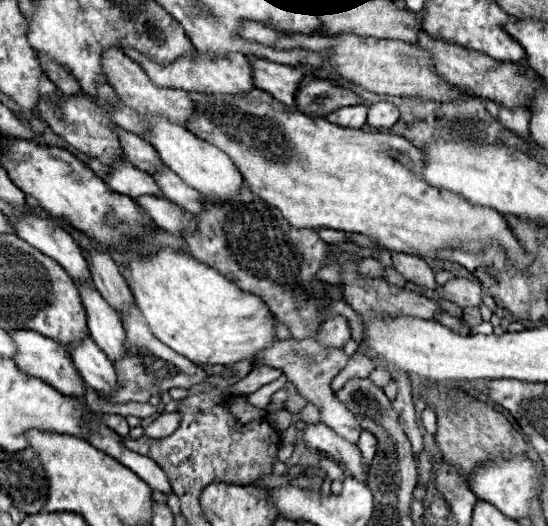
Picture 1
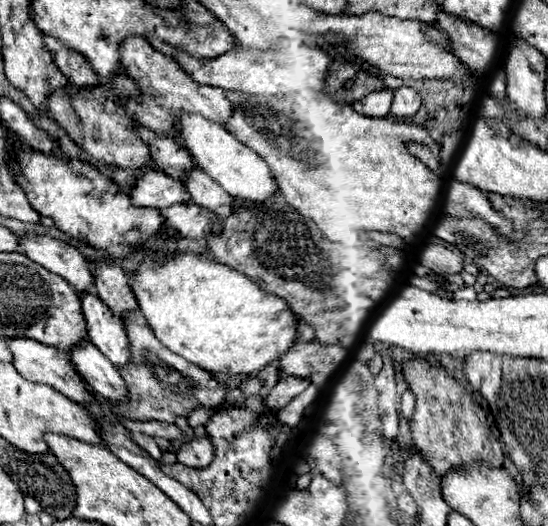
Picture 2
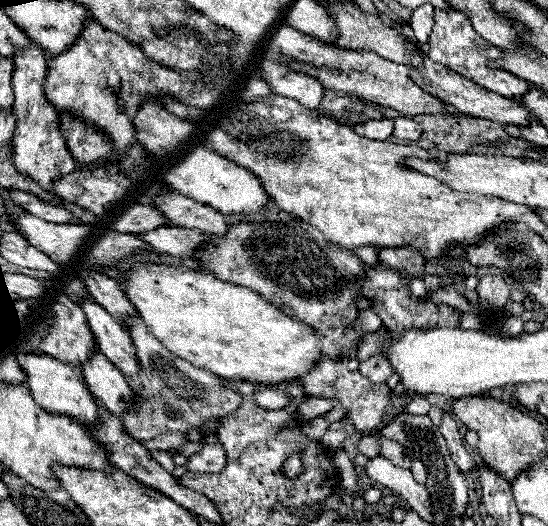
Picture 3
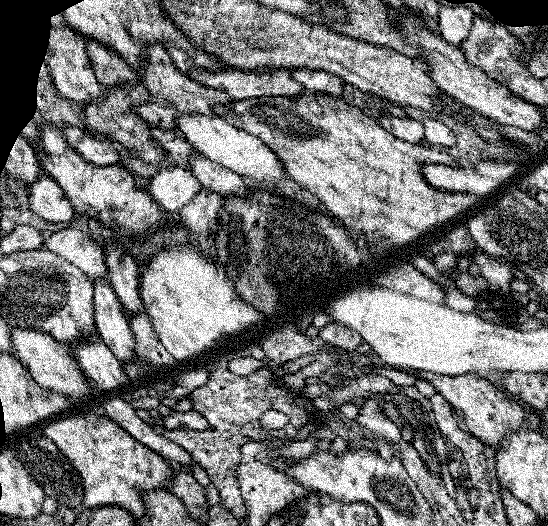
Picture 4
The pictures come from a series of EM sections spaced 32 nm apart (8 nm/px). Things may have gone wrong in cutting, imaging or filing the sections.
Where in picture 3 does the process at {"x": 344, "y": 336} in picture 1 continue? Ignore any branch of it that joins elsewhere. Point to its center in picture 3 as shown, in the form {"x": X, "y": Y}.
{"x": 376, "y": 368}

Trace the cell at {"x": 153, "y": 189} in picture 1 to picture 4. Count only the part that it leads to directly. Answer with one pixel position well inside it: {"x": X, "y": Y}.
{"x": 172, "y": 187}

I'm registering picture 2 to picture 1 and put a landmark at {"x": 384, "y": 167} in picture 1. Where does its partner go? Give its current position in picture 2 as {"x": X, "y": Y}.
{"x": 406, "y": 165}

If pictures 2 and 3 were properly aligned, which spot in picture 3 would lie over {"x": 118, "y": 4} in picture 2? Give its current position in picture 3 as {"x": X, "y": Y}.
{"x": 134, "y": 69}

